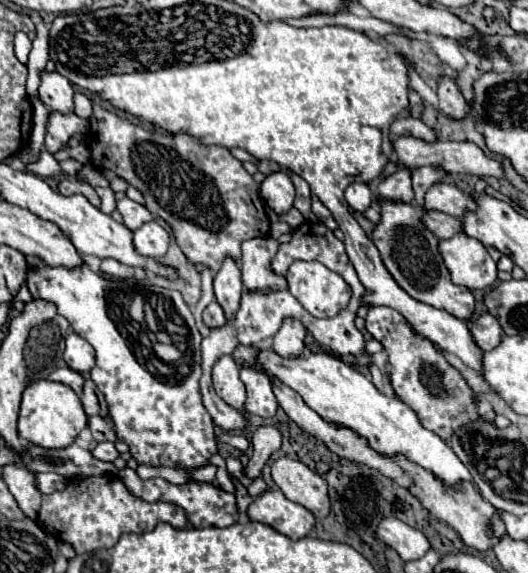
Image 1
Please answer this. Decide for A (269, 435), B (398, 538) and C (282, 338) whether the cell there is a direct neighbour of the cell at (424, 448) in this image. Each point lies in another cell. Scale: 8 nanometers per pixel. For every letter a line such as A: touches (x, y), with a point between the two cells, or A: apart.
A: apart
B: apart
C: touches (284, 357)

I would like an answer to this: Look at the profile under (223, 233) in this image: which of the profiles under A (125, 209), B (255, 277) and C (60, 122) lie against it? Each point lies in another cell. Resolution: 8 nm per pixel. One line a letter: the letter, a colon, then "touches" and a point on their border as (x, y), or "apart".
A: touches (148, 210)
B: touches (249, 239)
C: touches (88, 126)

